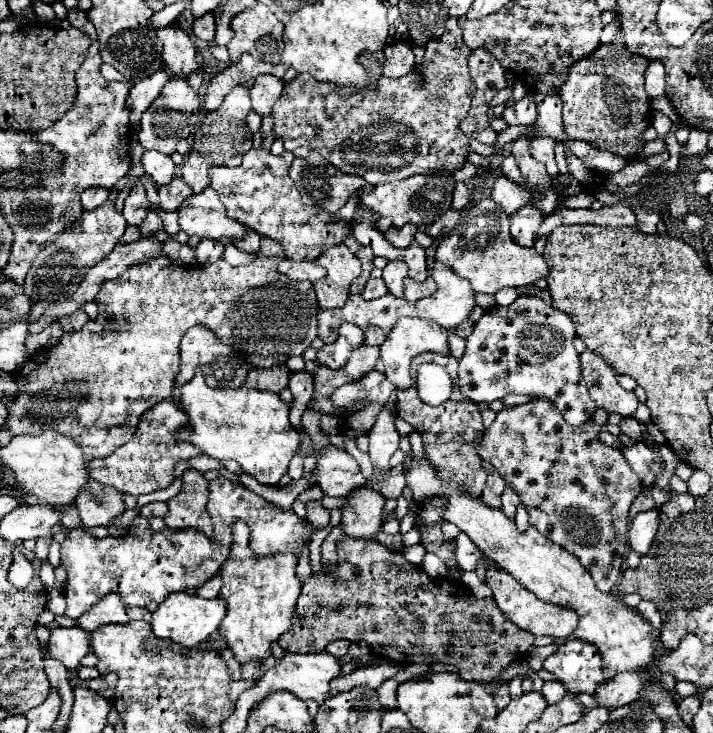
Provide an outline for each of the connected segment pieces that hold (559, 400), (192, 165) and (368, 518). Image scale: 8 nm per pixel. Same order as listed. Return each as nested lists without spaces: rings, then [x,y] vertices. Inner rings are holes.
[[[521,295],[511,305],[501,307],[495,305],[483,313],[483,317],[475,323],[473,333],[467,337],[465,353],[459,359],[459,389],[461,393],[475,403],[491,403],[495,399],[503,399],[509,393],[517,395],[533,395],[533,397],[549,397],[563,413],[565,421],[573,427],[579,427],[593,419],[597,405],[593,403],[589,389],[581,377],[579,353],[573,347],[575,327],[567,313],[547,305],[539,297]]]
[[[237,85],[233,93],[229,93],[223,101],[223,105],[217,111],[211,111],[205,115],[199,129],[193,133],[191,149],[181,165],[181,177],[185,183],[199,193],[209,185],[209,169],[217,165],[225,167],[239,167],[243,161],[243,155],[251,149],[251,131],[247,125],[247,115],[251,111],[249,101],[249,89],[245,85]]]
[[[355,489],[349,495],[349,505],[341,509],[341,523],[345,525],[345,533],[357,539],[375,539],[383,531],[385,501],[385,495],[375,489]]]

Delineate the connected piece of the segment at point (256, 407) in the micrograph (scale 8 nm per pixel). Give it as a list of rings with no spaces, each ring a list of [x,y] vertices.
[[[195,371],[191,383],[181,387],[181,407],[191,425],[175,433],[175,441],[187,441],[201,453],[219,461],[235,459],[241,469],[263,485],[277,485],[299,449],[299,433],[289,423],[289,407],[275,393],[257,389],[213,389],[205,383],[203,373]]]

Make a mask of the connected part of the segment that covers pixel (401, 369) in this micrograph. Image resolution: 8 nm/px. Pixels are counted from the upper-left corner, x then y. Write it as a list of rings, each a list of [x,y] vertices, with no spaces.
[[[401,317],[393,329],[387,333],[385,343],[381,345],[381,361],[385,365],[385,375],[387,379],[397,387],[397,389],[409,389],[412,385],[410,376],[410,365],[413,357],[419,353],[436,352],[443,355],[450,353],[448,331],[443,329],[435,321],[425,321],[425,319],[413,319],[413,317]]]

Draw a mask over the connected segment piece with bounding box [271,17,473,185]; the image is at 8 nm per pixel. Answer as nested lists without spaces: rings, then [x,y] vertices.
[[[451,17],[441,39],[427,43],[423,63],[415,65],[405,77],[379,77],[375,87],[361,89],[361,93],[349,93],[349,89],[337,89],[337,85],[321,83],[315,77],[309,77],[309,73],[301,73],[285,85],[281,99],[277,105],[273,105],[271,117],[275,139],[281,139],[287,151],[301,147],[303,157],[309,155],[311,149],[319,149],[321,155],[339,171],[359,175],[369,185],[441,169],[455,171],[465,165],[467,153],[471,151],[465,133],[459,129],[459,123],[467,115],[473,97],[473,85],[467,69],[469,55],[471,51],[463,43],[461,27],[457,25],[457,19]]]

